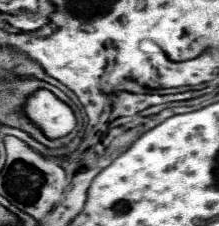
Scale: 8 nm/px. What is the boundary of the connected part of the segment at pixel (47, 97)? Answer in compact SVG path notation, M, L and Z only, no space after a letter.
M37 89L31 93L23 105L23 113L43 131L47 139L65 137L77 127L73 109L49 89Z

